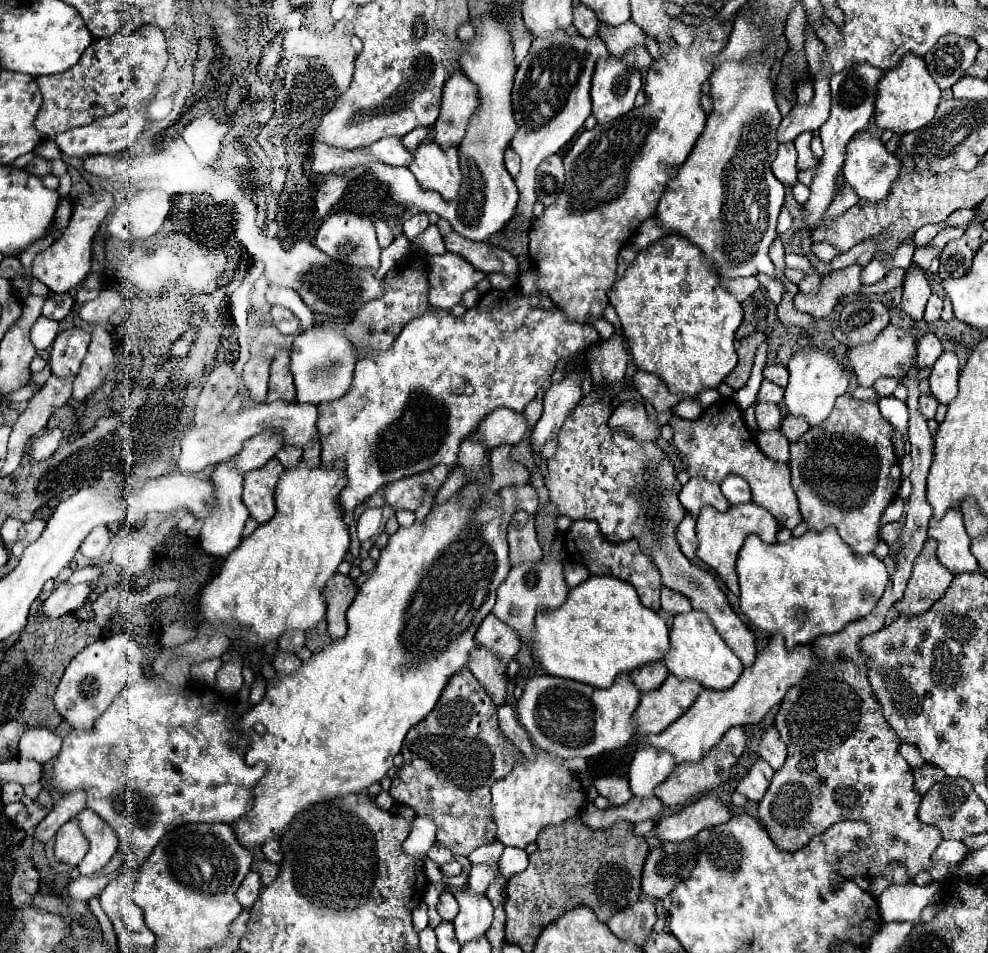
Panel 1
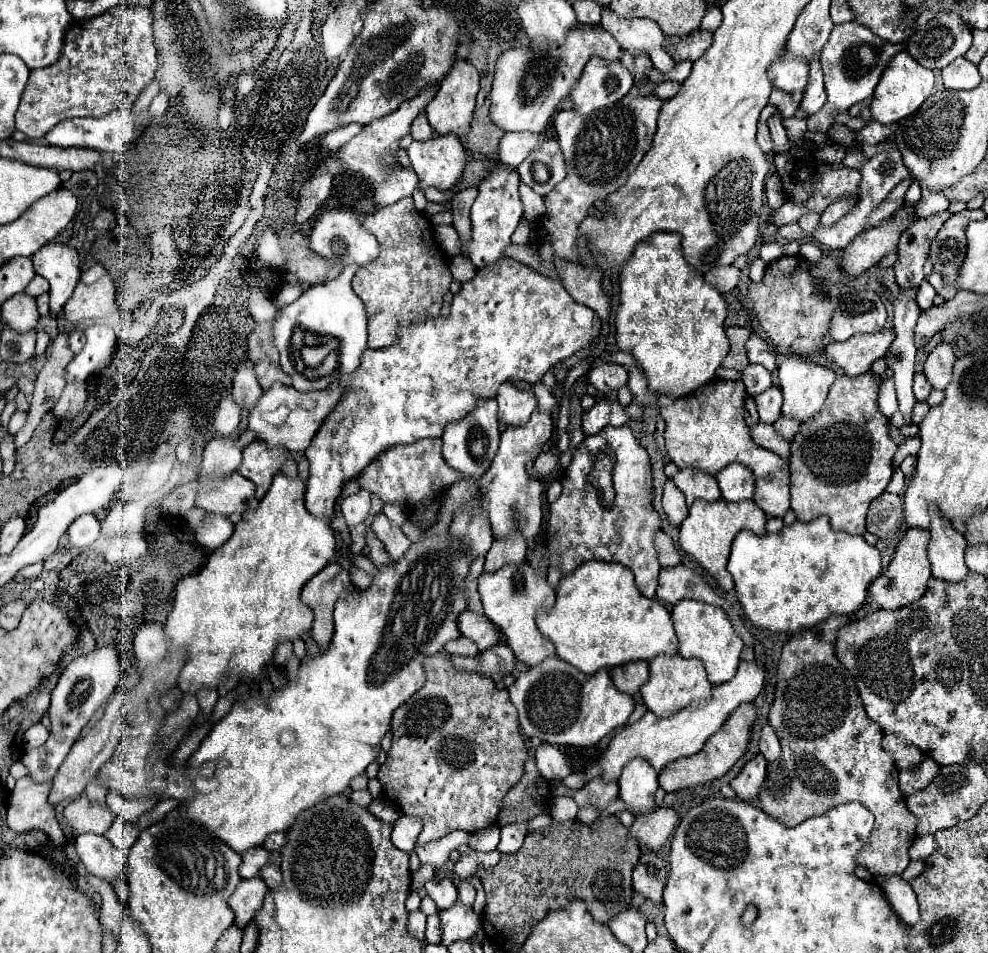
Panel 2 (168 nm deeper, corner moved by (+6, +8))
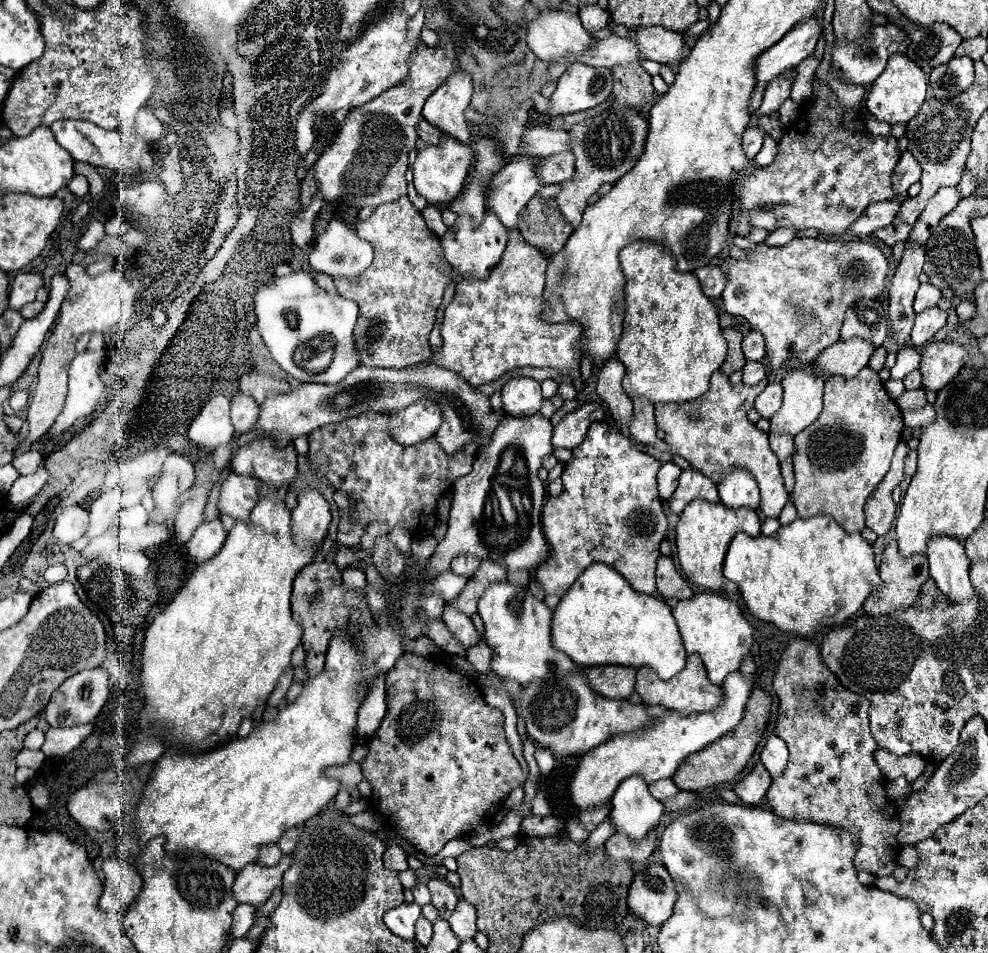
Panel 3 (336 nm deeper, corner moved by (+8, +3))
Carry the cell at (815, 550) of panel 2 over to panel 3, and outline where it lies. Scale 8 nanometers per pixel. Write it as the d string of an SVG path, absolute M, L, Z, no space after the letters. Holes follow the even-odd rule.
M818 515L810 519L796 519L794 523L780 527L776 537L748 537L738 533L724 559L724 577L738 585L748 613L754 619L776 625L780 631L796 633L802 637L812 637L818 633L824 617L854 615L870 591L880 585L878 569L874 563L874 551L870 543L862 539L860 533L846 533L832 517Z

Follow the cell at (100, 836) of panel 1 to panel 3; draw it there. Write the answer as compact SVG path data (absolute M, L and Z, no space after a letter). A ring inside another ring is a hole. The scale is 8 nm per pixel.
M106 857L102 861L104 871L104 893L100 897L100 907L110 915L124 917L130 903L142 889L142 879L138 871L126 865L120 857Z

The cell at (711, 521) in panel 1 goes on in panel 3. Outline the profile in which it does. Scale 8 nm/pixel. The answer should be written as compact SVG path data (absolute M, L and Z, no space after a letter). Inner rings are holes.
M692 501L680 515L678 527L676 527L676 549L678 549L678 561L682 571L686 573L686 577L708 589L714 593L726 593L726 595L734 595L738 589L732 581L728 581L722 575L722 561L726 555L726 549L732 541L732 537L744 531L752 537L760 535L760 519L758 513L748 509L748 507L740 507L740 509L730 509L724 507L722 503L706 503L706 501Z

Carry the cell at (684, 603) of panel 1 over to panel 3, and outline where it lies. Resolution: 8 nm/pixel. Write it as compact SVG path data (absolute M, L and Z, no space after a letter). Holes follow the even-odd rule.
M660 557L658 559L658 569L656 569L656 587L658 593L664 599L690 599L694 597L694 591L690 583L678 573L670 557Z

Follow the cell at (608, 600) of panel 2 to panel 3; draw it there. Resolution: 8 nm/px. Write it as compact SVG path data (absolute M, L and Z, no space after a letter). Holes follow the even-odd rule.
M592 563L560 599L552 615L552 645L564 651L578 667L596 667L596 665L642 667L642 665L648 665L656 669L660 679L664 681L680 673L686 663L686 651L684 651L676 621L672 617L672 609L658 597L650 597L650 595L634 591L628 585L628 581L606 563Z

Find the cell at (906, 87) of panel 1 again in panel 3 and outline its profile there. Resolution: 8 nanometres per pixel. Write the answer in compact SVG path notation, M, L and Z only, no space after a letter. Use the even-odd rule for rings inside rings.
M892 55L882 75L872 83L872 89L866 99L866 107L878 121L886 121L890 125L908 123L924 103L926 87L928 87L926 75L914 61L910 61L906 55Z

